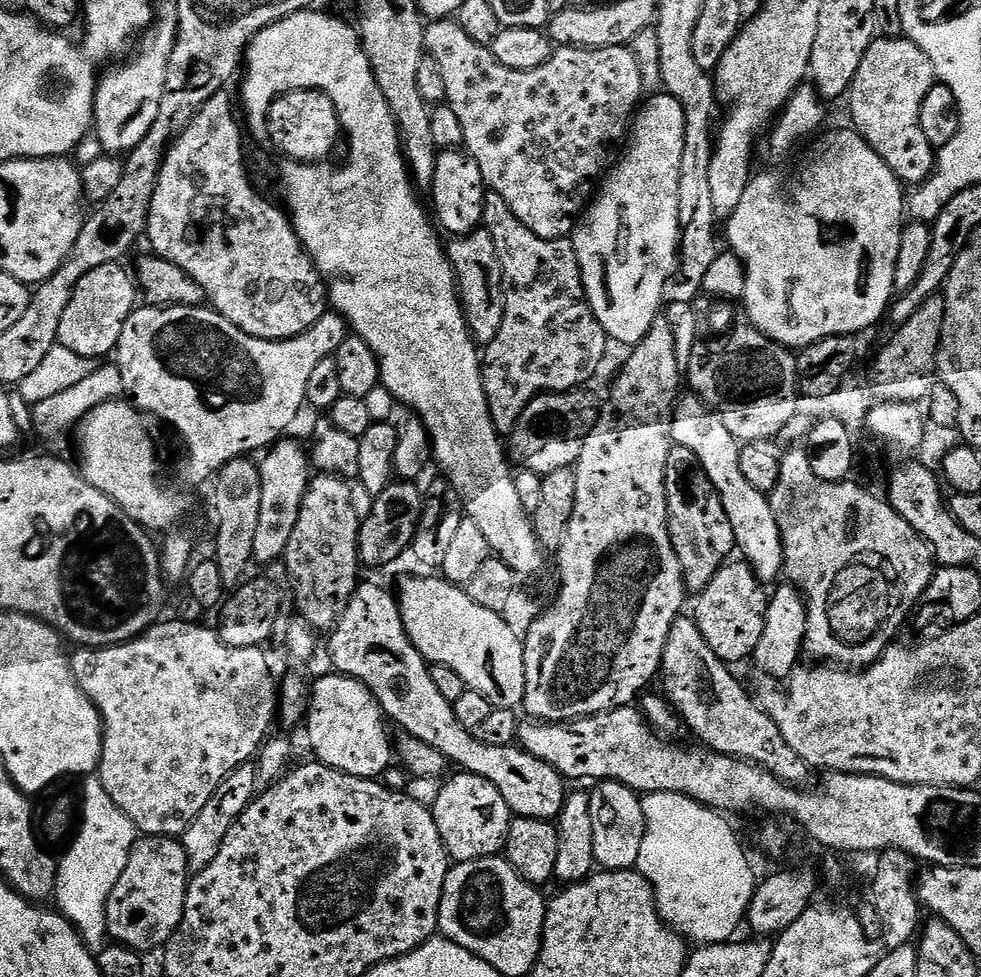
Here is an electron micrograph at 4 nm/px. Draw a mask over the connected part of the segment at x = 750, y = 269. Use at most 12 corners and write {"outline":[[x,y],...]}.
{"outline":[[851,127],[726,221],[742,307],[799,350],[885,319],[905,189]]}

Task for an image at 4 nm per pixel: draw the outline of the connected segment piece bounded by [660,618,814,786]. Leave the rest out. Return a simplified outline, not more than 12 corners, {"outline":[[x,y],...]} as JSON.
{"outline":[[674,622],[663,695],[713,752],[787,784],[814,776],[710,650]]}

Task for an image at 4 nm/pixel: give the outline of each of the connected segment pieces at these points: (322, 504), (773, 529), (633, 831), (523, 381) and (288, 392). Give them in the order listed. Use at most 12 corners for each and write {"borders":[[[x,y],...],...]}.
{"borders":[[[316,474],[283,562],[299,619],[331,630],[358,583],[361,513]],[[681,395],[672,443],[689,448],[761,584],[784,571],[769,497],[742,475],[742,444],[702,397]],[[617,780],[590,792],[594,854],[628,870],[644,837],[641,797]],[[484,193],[504,317],[483,349],[490,418],[583,389],[610,341],[571,239]],[[137,306],[114,363],[207,485],[305,407],[349,334],[325,312],[294,338],[208,306]]]}

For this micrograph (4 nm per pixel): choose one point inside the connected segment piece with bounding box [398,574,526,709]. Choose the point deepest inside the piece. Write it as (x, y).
(446, 625)

